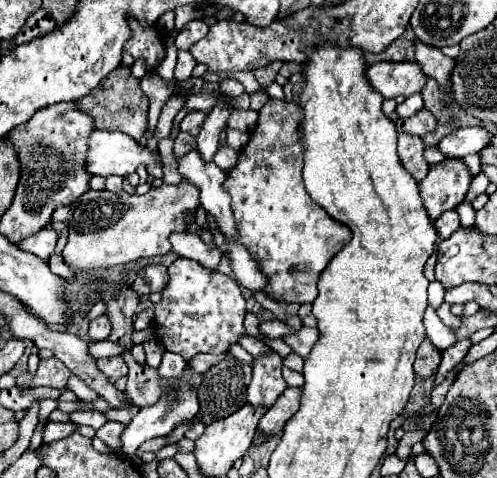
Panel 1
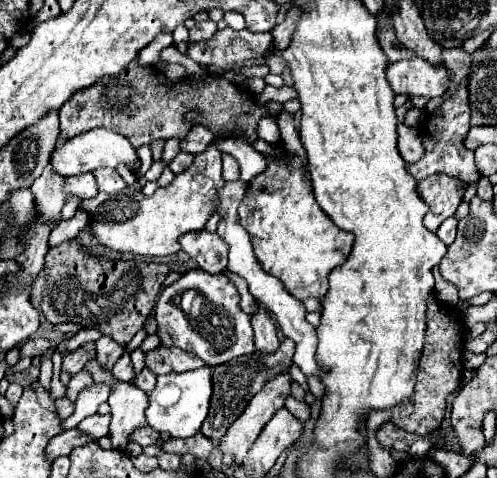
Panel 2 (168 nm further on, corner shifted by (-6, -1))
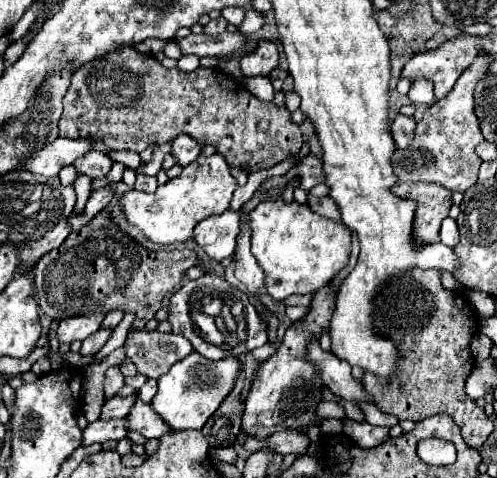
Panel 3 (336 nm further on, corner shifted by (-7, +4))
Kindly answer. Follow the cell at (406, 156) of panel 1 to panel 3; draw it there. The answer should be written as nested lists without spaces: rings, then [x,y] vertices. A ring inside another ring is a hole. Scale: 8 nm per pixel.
[[[397,115],[391,123],[391,133],[395,139],[395,145],[399,149],[407,149],[413,143],[415,137],[415,119],[413,117],[405,117],[405,115]]]

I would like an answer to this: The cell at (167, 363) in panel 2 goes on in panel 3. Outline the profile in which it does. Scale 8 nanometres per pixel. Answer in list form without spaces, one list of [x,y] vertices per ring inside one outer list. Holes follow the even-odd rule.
[[[131,331],[125,341],[127,357],[135,361],[141,375],[159,379],[173,363],[185,359],[193,347],[187,339],[175,333],[159,331]]]

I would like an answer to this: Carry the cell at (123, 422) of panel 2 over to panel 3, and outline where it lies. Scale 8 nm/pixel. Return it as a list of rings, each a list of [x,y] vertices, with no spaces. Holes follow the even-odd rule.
[[[139,397],[133,403],[127,419],[127,429],[131,431],[139,431],[141,435],[145,435],[147,439],[159,439],[161,435],[169,433],[171,427],[167,427],[167,423],[163,423],[163,419],[159,419],[159,415],[155,415],[153,407],[149,403],[143,403]]]

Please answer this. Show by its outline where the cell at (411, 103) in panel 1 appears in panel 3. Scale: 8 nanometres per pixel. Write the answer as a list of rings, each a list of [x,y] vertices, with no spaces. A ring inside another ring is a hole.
[[[415,81],[409,89],[409,99],[417,105],[417,103],[425,103],[425,105],[431,105],[435,101],[433,97],[433,87],[431,83],[427,81]]]

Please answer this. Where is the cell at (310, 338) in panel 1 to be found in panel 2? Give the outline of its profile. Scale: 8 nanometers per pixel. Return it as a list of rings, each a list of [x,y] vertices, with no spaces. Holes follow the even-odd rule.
[[[284,340],[278,348],[278,354],[262,354],[262,352],[252,352],[248,356],[240,356],[240,358],[234,358],[226,364],[220,364],[214,368],[214,374],[212,374],[212,382],[214,382],[214,394],[212,394],[212,402],[210,402],[210,412],[202,424],[202,434],[212,440],[214,444],[220,442],[220,438],[228,432],[228,428],[234,424],[234,420],[244,412],[248,400],[260,392],[264,388],[264,384],[274,378],[280,370],[286,370],[290,364],[292,364],[292,354],[294,354],[294,342],[292,340]],[[268,356],[274,356],[272,358],[272,364],[268,362]],[[266,360],[266,362],[264,362]]]

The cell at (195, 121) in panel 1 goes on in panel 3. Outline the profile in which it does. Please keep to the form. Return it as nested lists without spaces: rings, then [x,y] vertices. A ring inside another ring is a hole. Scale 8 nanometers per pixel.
[[[179,135],[177,139],[173,139],[171,153],[179,165],[185,165],[185,163],[193,163],[199,157],[201,149],[203,149],[203,143],[199,143],[197,139],[191,139],[189,135]]]

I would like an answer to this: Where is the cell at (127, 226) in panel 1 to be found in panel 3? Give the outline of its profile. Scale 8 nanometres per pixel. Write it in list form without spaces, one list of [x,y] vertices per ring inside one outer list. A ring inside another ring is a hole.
[[[199,155],[195,163],[183,167],[183,173],[179,177],[169,179],[165,185],[159,185],[155,193],[141,193],[135,189],[123,193],[121,209],[127,223],[137,227],[149,241],[161,245],[171,245],[175,241],[183,243],[193,237],[193,227],[199,221],[227,211],[235,187],[237,181],[229,173],[229,163],[223,159],[223,155]]]

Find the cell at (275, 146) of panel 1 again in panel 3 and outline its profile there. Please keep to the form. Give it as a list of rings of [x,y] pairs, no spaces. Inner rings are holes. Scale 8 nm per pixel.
[[[277,197],[271,201],[261,201],[253,211],[249,211],[249,217],[251,217],[251,251],[265,271],[265,287],[273,299],[283,301],[285,297],[295,293],[315,293],[321,287],[325,287],[349,263],[353,237],[351,229],[347,229],[339,221],[313,213],[313,209],[307,203],[297,201],[287,203],[283,201],[283,197]]]

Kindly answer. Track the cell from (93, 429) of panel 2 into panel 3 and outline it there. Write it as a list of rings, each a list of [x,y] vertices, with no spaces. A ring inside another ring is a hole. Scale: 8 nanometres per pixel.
[[[135,395],[107,399],[103,409],[101,409],[101,419],[109,421],[109,419],[121,419],[121,417],[125,417],[127,411],[131,409],[131,399],[135,399]]]

